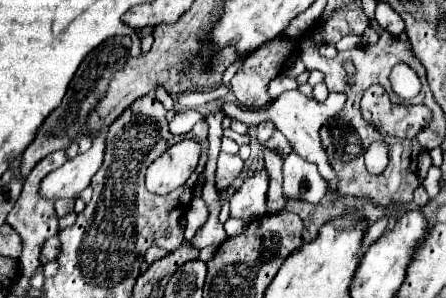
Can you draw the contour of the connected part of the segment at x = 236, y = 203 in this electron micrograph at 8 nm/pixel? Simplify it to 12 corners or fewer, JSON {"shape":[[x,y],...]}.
{"shape":[[267,173],[249,177],[229,197],[229,217],[265,215]]}

